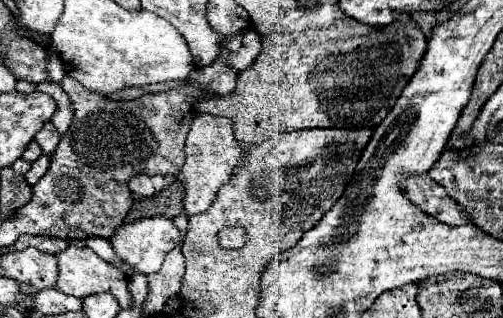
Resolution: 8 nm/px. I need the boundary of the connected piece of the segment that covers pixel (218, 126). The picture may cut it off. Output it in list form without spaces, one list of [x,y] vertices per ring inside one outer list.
[[[198,113],[191,124],[190,132],[185,140],[185,154],[187,160],[181,168],[181,176],[185,180],[187,192],[185,192],[185,216],[177,216],[173,222],[177,228],[181,228],[181,240],[187,230],[187,218],[199,212],[207,212],[213,200],[217,198],[217,192],[223,184],[231,180],[235,170],[241,166],[243,160],[243,148],[235,138],[233,122],[225,116],[212,116],[210,114]]]

